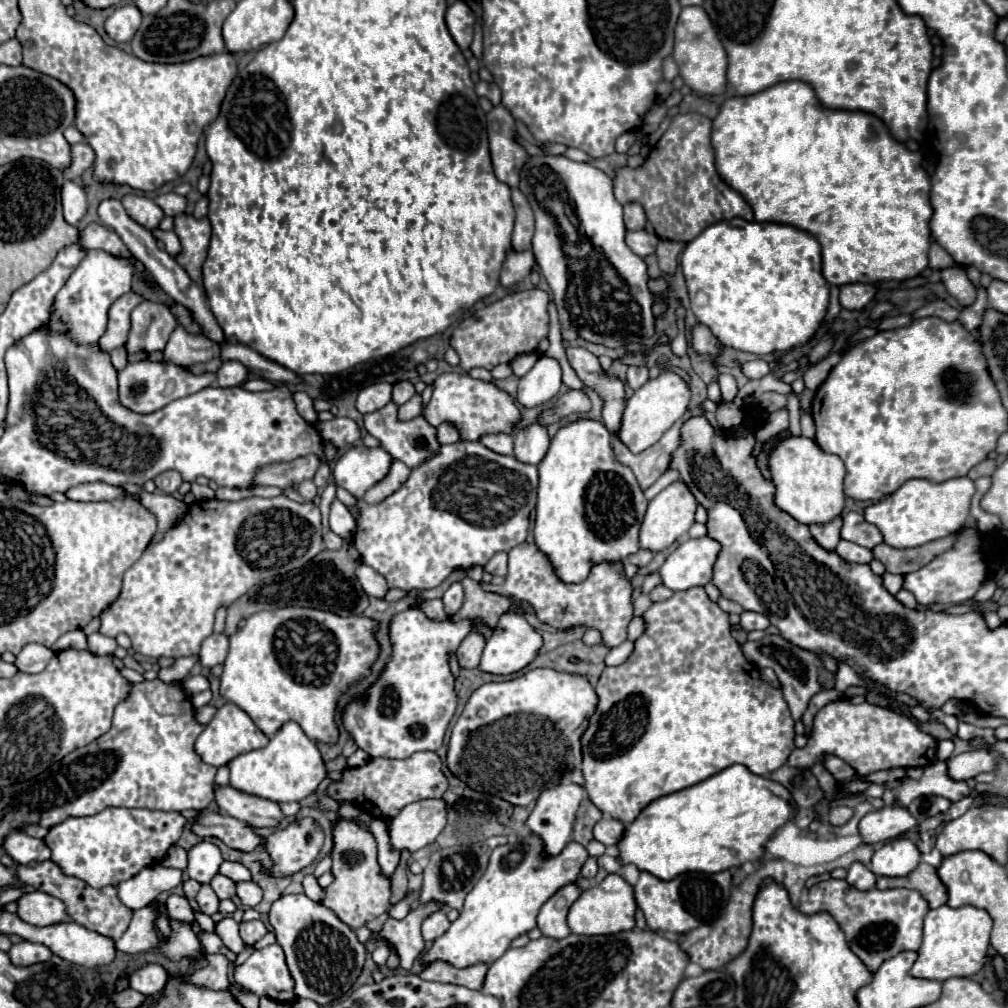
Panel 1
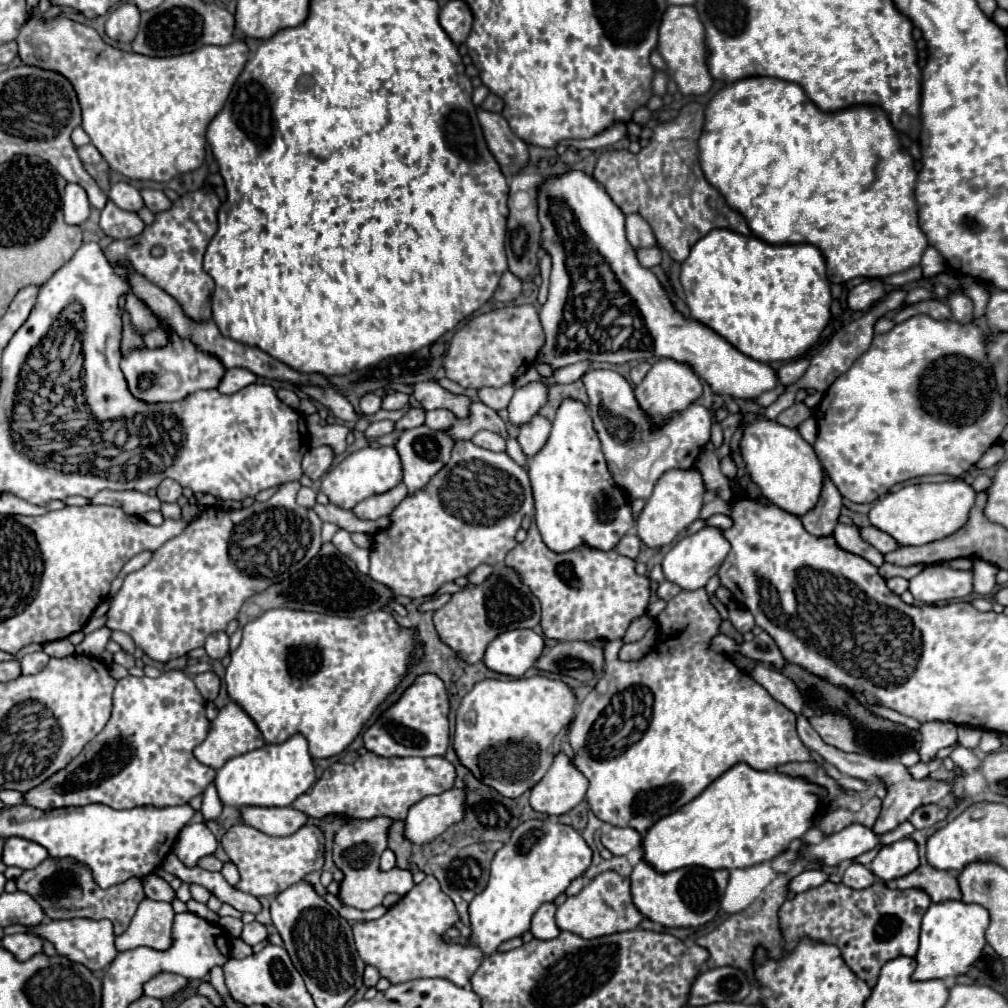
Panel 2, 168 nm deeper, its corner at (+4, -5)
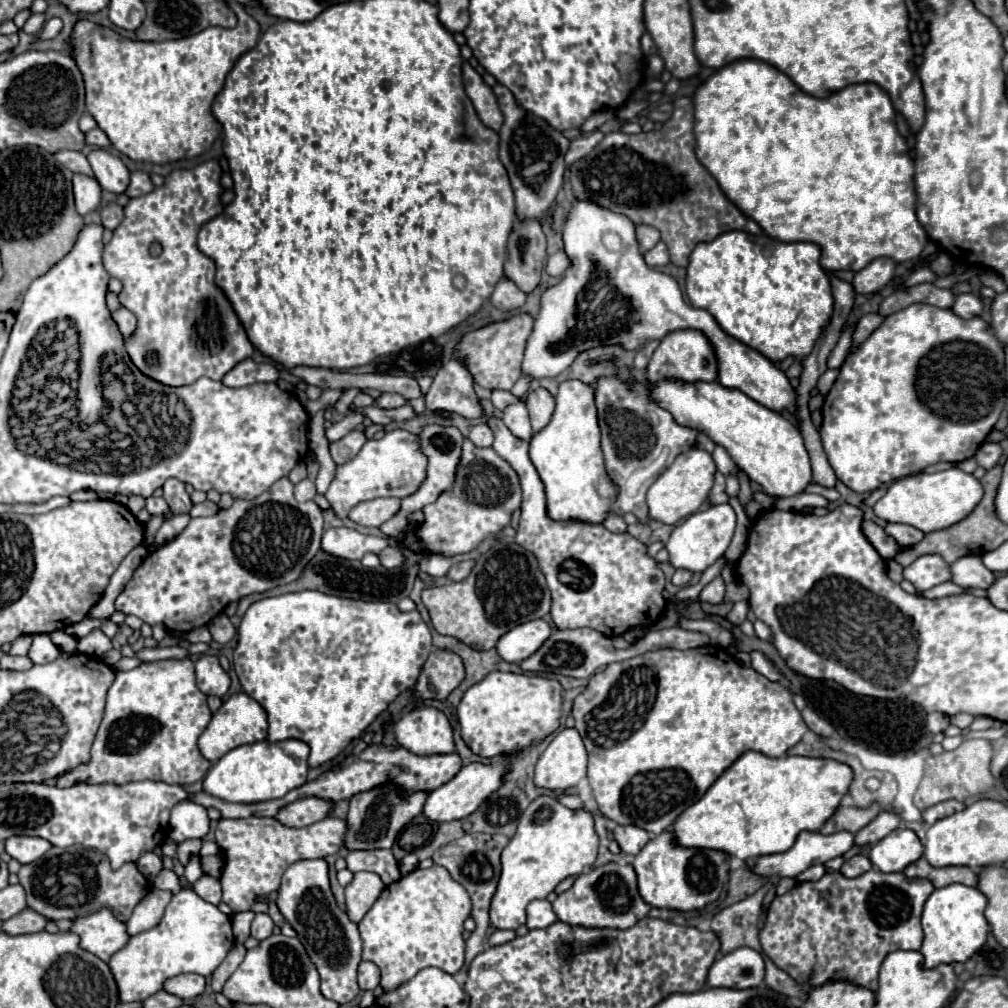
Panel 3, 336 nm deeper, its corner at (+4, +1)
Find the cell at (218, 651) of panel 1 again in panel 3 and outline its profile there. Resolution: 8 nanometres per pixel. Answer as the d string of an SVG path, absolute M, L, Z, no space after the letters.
M218 614L218 616L210 622L208 630L210 630L214 642L218 642L218 644L226 644L226 642L234 636L234 632L236 632L234 626L232 626L232 622L230 622L230 618L228 618L226 614Z

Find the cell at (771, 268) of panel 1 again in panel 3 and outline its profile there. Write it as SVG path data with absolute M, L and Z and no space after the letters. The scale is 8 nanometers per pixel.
M740 230L724 232L710 242L700 242L688 262L686 294L694 308L708 310L720 328L732 338L754 348L772 362L786 356L804 358L832 318L830 278L820 266L820 246L812 242L780 242L766 234L748 234Z

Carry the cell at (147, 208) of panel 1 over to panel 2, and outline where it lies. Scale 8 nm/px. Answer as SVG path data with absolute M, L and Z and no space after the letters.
M114 182L114 184L110 186L108 196L110 196L110 200L112 200L118 208L128 210L128 212L138 212L138 210L144 206L140 192L138 192L132 184L128 184L128 182Z

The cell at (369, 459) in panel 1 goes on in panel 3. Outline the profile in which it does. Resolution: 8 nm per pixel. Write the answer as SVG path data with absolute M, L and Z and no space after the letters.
M390 430L382 440L368 440L356 458L336 466L336 474L324 496L330 502L334 514L346 518L348 512L364 500L378 496L404 498L412 494L420 478L424 478L424 454L416 450L416 436L406 430Z

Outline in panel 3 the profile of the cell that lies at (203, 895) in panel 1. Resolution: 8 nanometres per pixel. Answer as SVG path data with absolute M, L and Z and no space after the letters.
M198 856L196 858L192 858L192 862L184 868L184 872L186 872L186 878L188 878L188 882L190 884L194 884L196 880L200 880L202 878L202 868L200 868L200 860L198 860Z

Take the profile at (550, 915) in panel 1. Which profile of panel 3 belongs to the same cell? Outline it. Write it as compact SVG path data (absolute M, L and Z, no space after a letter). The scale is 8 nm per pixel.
M532 900L526 908L528 914L528 922L526 926L530 930L534 928L548 928L550 924L556 922L556 914L552 910L552 904L548 900Z

